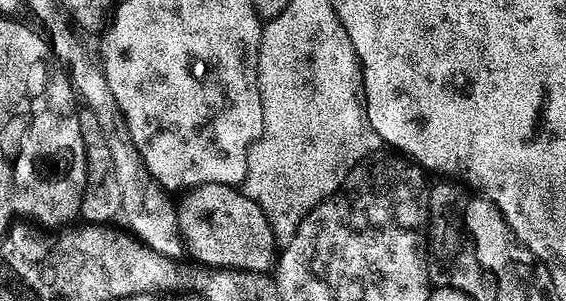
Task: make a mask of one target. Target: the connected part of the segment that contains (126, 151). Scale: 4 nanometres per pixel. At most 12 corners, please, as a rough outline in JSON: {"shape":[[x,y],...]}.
{"shape":[[49,30],[78,101],[97,116],[126,229],[182,259],[177,208],[145,168],[98,61]]}

